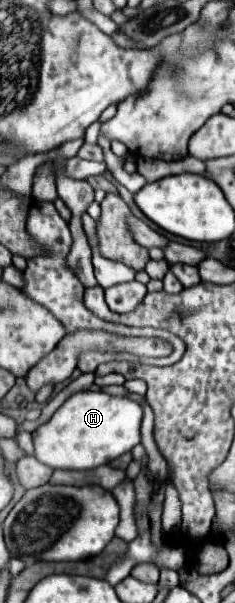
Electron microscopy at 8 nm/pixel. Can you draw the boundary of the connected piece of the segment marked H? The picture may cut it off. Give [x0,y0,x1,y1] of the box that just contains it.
[33,392,143,470]

